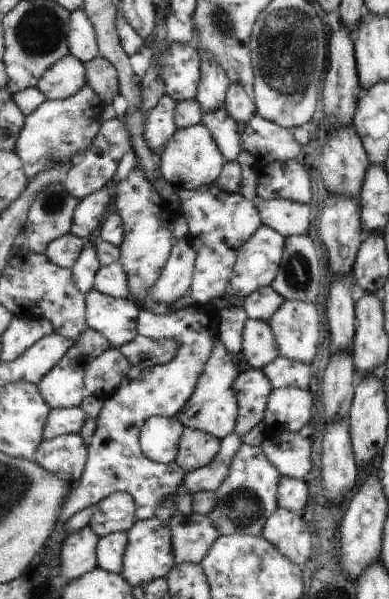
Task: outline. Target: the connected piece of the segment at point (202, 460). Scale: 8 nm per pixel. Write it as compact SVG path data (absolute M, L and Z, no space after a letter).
M184 428L181 443L181 453L177 459L184 473L196 471L199 467L208 465L218 454L220 439L198 429Z

